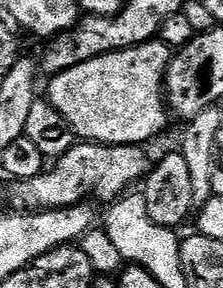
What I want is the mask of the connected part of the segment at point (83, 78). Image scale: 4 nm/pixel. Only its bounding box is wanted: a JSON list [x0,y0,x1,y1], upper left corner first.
[47,38,171,145]

